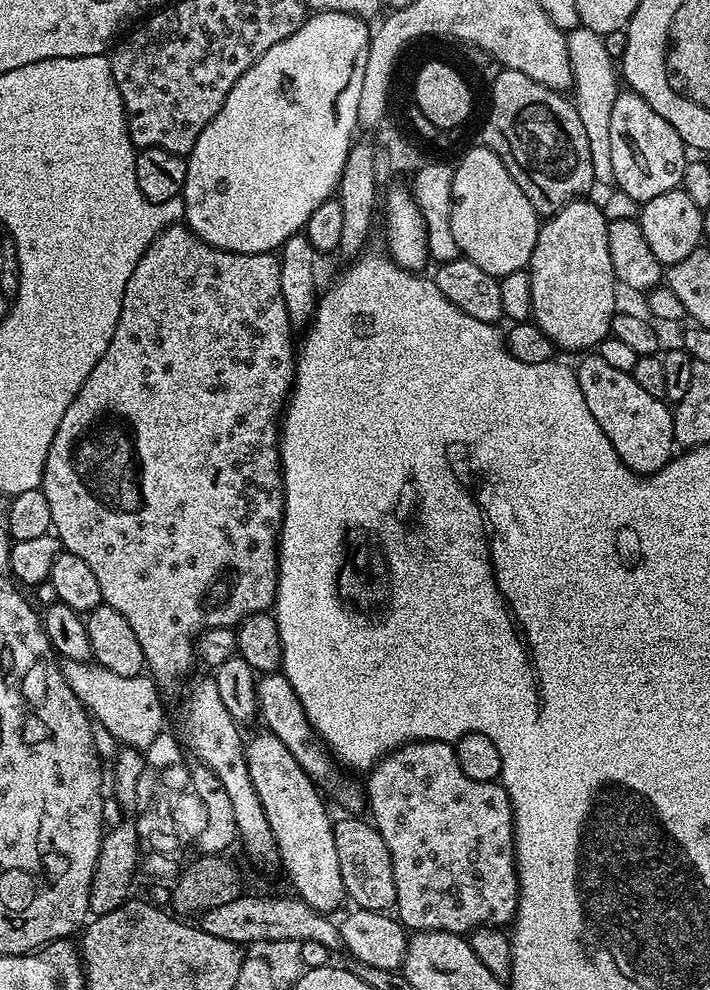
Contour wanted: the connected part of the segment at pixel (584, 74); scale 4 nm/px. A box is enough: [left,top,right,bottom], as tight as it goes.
[567,27,618,185]

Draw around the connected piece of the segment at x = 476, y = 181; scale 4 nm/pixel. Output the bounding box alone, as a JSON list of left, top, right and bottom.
[450,148,541,277]

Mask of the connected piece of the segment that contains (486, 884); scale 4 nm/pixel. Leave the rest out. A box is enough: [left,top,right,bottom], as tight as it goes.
[366,740,518,934]

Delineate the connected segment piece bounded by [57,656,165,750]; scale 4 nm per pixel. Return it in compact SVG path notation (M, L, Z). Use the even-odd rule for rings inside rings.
M60 656L57 664L66 686L70 687L91 717L100 722L121 745L146 750L157 734L164 730L164 708L158 694L160 690L151 677L141 674L134 678L123 678L98 663L74 662L65 656Z

